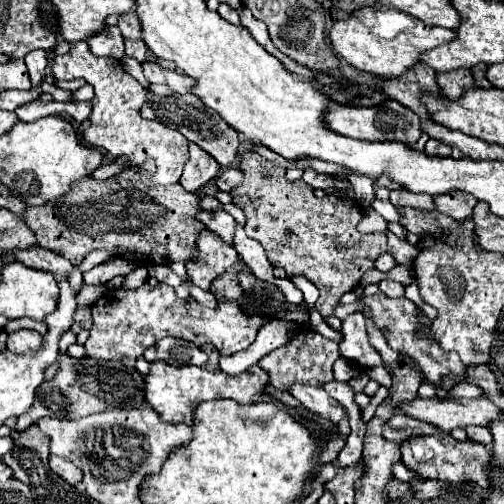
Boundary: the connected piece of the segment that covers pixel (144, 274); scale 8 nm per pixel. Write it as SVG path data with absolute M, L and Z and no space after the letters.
M138 266L125 277L123 288L127 290L137 289L146 283L148 278L149 274L147 269L144 266Z

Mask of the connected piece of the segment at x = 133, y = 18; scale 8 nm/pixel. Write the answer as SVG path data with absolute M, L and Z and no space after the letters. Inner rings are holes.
M125 13L125 15L121 15L119 29L121 29L121 33L123 33L125 39L141 41L141 37L143 37L143 29L141 29L141 25L139 25L137 13Z

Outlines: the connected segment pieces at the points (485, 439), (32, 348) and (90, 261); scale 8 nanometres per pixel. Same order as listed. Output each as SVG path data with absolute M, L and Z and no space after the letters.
M469 427L467 429L467 435L471 441L477 441L477 443L483 443L483 445L489 445L493 441L491 437L491 431L487 427Z
M29 329L15 331L7 339L7 349L13 353L37 353L41 347L43 347L43 335Z
M91 251L85 259L83 259L83 263L79 265L79 271L89 271L89 269L93 269L95 265L99 265L99 263L103 263L103 261L107 261L111 257L111 253L109 251Z

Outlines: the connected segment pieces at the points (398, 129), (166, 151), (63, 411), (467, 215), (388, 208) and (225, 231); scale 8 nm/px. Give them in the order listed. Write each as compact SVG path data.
M383 101L383 105L377 107L353 107L353 105L335 105L331 103L325 113L325 123L329 129L333 129L339 135L363 139L363 141L401 141L407 145L413 145L421 137L421 119L417 113L411 113L405 105L399 105L397 101Z
M85 41L73 43L71 51L59 57L53 57L51 71L55 79L85 79L95 87L93 97L93 113L91 113L91 125L83 131L85 139L97 147L103 149L111 159L119 155L127 155L131 165L143 165L147 159L153 159L157 165L155 181L151 185L167 185L177 183L183 165L189 159L189 141L179 131L159 123L141 117L139 109L147 103L147 93L139 81L135 81L129 73L125 73L121 61L111 57L95 57Z
M67 355L61 357L61 369L51 381L41 383L35 393L35 403L27 413L23 413L17 421L17 431L27 429L41 417L59 417L59 419L79 419L91 413L103 413L107 409L129 409L143 407L147 401L143 399L143 375L125 367L119 361L95 361L85 357L81 361L73 361Z
M445 193L435 197L435 207L437 211L453 217L455 221L465 221L471 219L473 207L475 207L475 197L467 193Z
M375 199L375 203L371 205L377 213L381 213L389 223L399 223L403 219L403 215L399 213L399 209L391 203L391 201L381 201L381 199Z
M203 211L199 215L199 221L203 221L207 225L207 229L215 231L219 237L223 237L223 241L231 241L231 237L235 237L235 227L237 221L227 213L227 211Z

